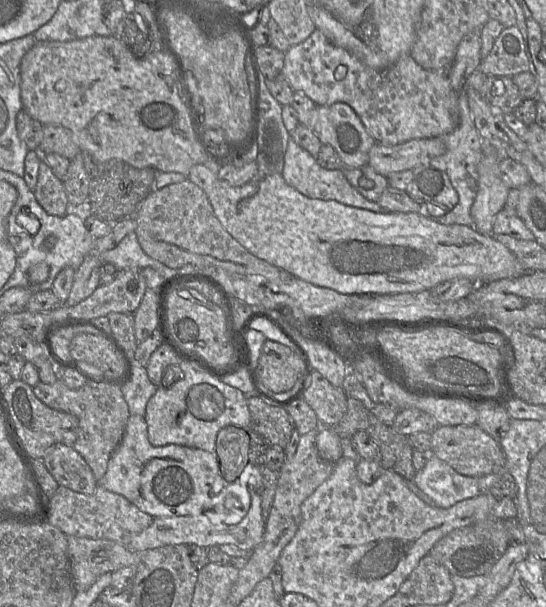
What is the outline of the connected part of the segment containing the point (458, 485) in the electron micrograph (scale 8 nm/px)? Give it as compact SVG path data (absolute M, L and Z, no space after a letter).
M433 454L425 466L415 473L412 481L406 482L408 488L422 501L439 508L449 508L481 493L478 477L457 473Z

